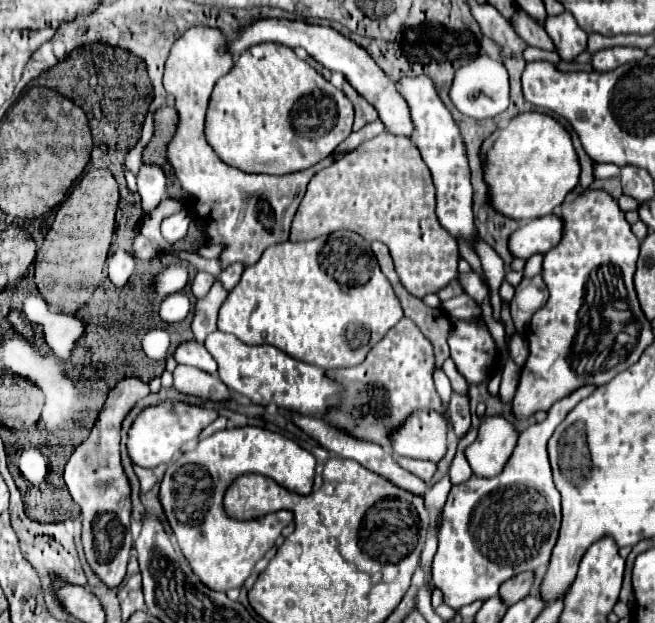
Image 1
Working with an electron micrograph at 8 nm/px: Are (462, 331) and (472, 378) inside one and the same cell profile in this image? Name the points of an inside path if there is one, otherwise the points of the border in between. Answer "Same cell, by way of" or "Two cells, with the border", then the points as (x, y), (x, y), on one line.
Same cell, by way of (474, 337), (467, 363)

